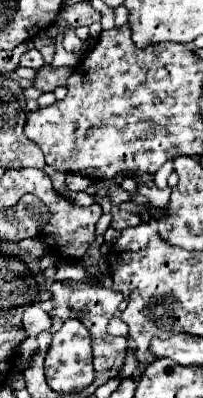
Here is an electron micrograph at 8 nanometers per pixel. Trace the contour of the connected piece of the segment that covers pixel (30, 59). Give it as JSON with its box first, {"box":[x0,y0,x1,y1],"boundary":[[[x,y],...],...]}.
{"box":[20,48,44,68],"boundary":[[[32,48],[32,50],[28,50],[28,52],[20,58],[20,66],[40,68],[40,66],[44,66],[44,58],[42,58],[42,54],[40,54],[36,48]]]}

